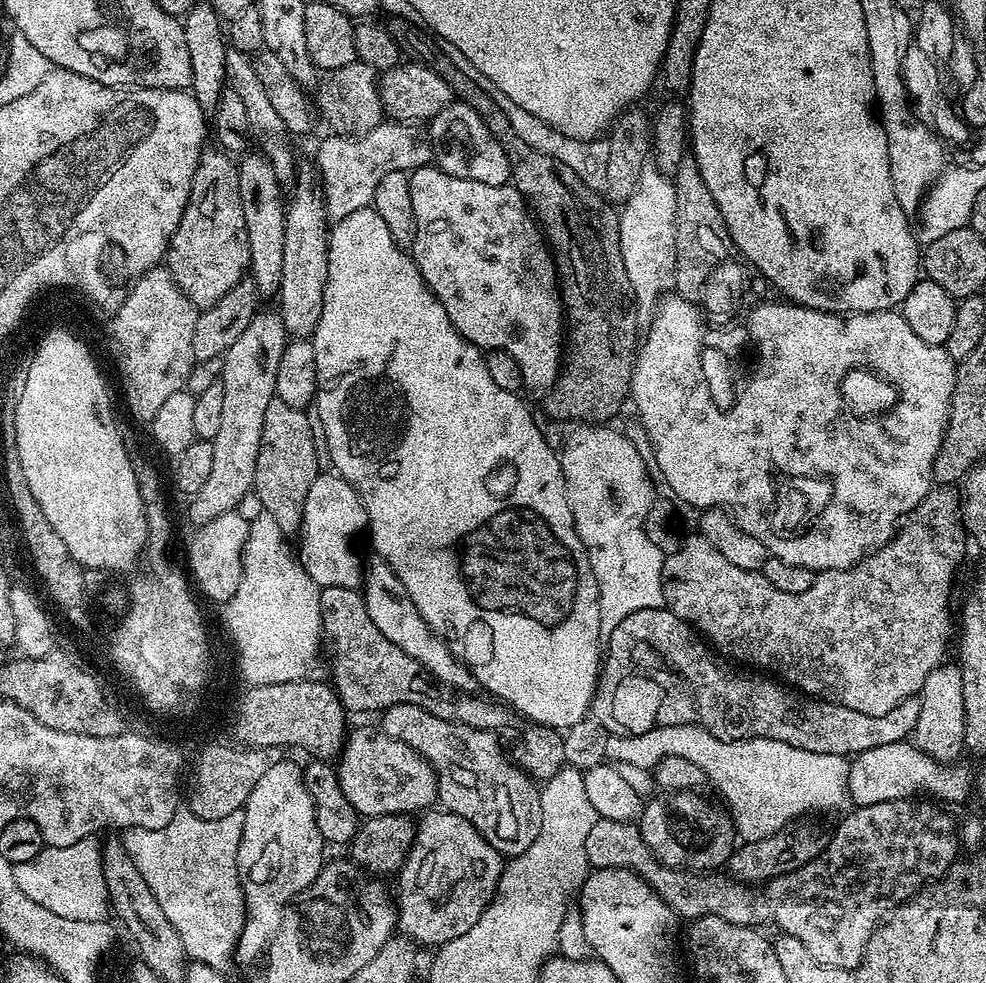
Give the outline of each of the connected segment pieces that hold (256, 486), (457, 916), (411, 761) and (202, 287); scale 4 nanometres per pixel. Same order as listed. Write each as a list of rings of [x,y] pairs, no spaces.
[[[274,398],[270,406],[266,406],[266,422],[262,422],[258,464],[254,466],[252,487],[254,496],[260,499],[259,507],[272,515],[274,522],[284,528],[285,537],[288,538],[299,533],[306,494],[310,494],[314,478],[322,472],[320,460],[316,457],[318,436],[314,431],[313,421],[310,416],[308,421],[307,415],[309,413],[305,409],[286,406],[286,402]]]
[[[447,810],[429,811],[419,817],[416,824],[416,837],[410,846],[408,856],[395,873],[396,892],[396,928],[399,935],[417,945],[432,944],[439,946],[454,938],[462,938],[474,922],[487,910],[489,902],[496,894],[496,887],[504,874],[505,861],[496,852],[490,842],[478,834],[478,830],[461,816]]]
[[[356,728],[347,733],[335,769],[341,792],[353,806],[356,815],[367,818],[376,815],[420,814],[431,809],[438,800],[436,771],[420,753],[406,746],[406,742],[378,734],[377,729],[373,728]]]
[[[219,146],[205,147],[198,158],[182,222],[178,222],[178,230],[174,230],[168,242],[166,267],[186,298],[200,310],[218,302],[249,271],[246,217],[242,214],[242,194],[238,194],[238,164]]]

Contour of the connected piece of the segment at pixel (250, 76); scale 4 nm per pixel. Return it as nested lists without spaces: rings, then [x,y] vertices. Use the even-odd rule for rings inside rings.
[[[228,47],[226,50],[226,84],[230,91],[238,94],[238,98],[242,98],[242,102],[246,105],[246,118],[250,118],[248,130],[251,139],[255,143],[256,140],[260,143],[259,151],[268,159],[270,166],[274,166],[274,174],[277,179],[281,182],[295,181],[298,167],[296,168],[296,158],[292,154],[292,148],[288,145],[290,133],[285,128],[282,118],[278,118],[273,104],[270,103],[270,97],[266,95],[266,86],[262,78],[258,78],[258,70],[249,53]]]

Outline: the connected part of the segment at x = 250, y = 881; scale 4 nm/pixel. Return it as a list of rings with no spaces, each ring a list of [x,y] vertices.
[[[284,758],[276,766],[270,767],[266,774],[259,779],[254,790],[250,791],[248,801],[242,809],[244,825],[242,838],[238,846],[238,874],[240,888],[244,892],[244,910],[246,919],[244,929],[236,943],[235,959],[244,964],[252,964],[256,959],[263,957],[268,951],[269,944],[276,937],[280,920],[284,916],[284,909],[305,892],[314,882],[314,878],[324,867],[326,860],[320,855],[326,851],[322,834],[315,824],[315,806],[310,794],[304,785],[304,774],[301,765],[291,764],[290,759]]]

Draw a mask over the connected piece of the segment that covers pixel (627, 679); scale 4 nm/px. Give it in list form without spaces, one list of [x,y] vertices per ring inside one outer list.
[[[667,607],[638,610],[620,622],[607,641],[600,681],[596,683],[596,692],[592,695],[591,719],[597,720],[609,736],[646,734],[656,726],[696,724],[719,740],[753,740],[761,736],[810,750],[814,754],[845,758],[854,757],[874,746],[890,746],[907,741],[918,726],[918,714],[922,711],[919,695],[906,698],[894,706],[890,714],[861,714],[859,710],[817,700],[815,696],[805,696],[803,692],[768,674],[743,676],[740,672],[732,673],[715,658],[709,645],[697,635],[692,625],[678,619]]]

